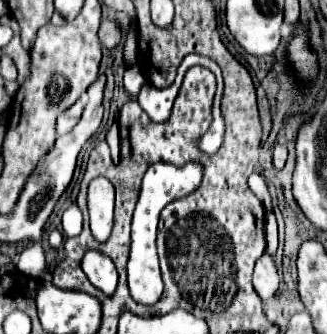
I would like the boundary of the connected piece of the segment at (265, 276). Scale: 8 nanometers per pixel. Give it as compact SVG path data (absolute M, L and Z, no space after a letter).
M263 255L257 263L255 263L255 273L253 273L253 287L257 291L257 295L267 301L271 299L277 289L279 289L279 273L277 273L277 267L273 263L273 257L271 255Z

